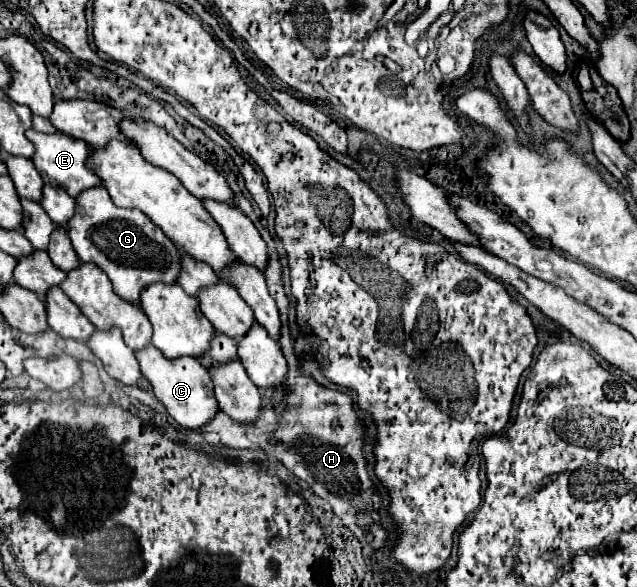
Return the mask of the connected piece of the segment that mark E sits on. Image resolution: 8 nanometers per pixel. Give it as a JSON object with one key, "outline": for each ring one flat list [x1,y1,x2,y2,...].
{"outline":[[28,129,26,131,26,137,34,143,36,151,32,155,32,163,34,167,38,169,38,173,42,175,44,181,64,189,68,195,76,197,80,191,84,189,90,189,90,187,96,187,100,185,100,179,96,177,94,171,90,171,86,167,86,159,90,155,90,149,84,141,78,141,78,139,72,139,64,133,52,133,52,135,46,135,46,133,38,133,34,129]]}

